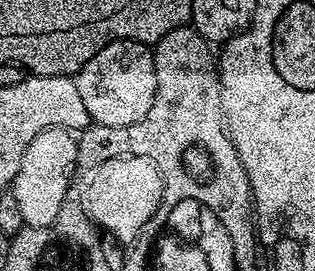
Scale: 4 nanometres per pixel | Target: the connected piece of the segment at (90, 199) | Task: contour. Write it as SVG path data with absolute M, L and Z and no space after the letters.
M137 154L111 155L105 157L100 165L96 166L89 186L86 190L85 204L88 213L99 229L106 229L115 232L116 235L126 240L136 237L156 214L160 204L164 202L164 182L160 172L159 163L150 160L149 157L138 156Z

